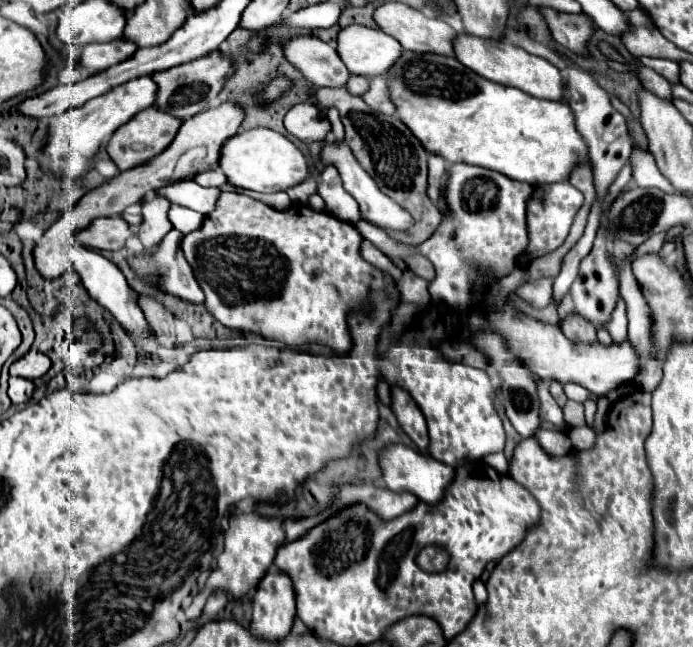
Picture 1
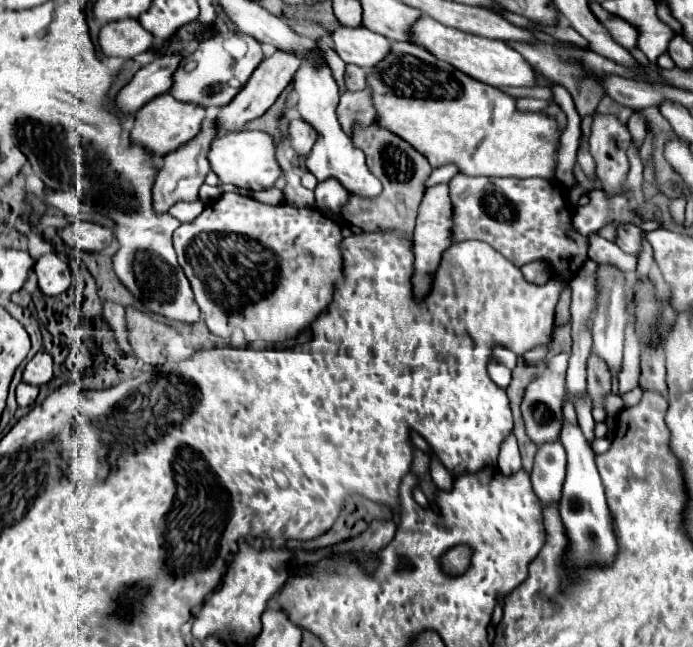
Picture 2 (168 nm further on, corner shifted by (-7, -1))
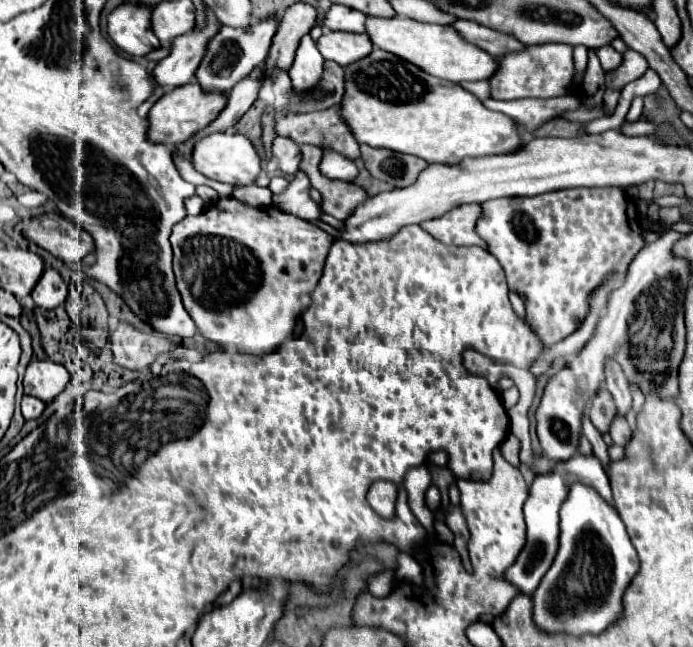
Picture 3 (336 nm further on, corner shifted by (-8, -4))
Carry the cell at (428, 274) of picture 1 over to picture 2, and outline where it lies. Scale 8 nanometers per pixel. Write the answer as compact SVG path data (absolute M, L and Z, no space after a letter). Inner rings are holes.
M372 123L366 129L356 125L352 141L356 147L360 147L364 151L366 165L368 165L370 173L382 181L384 191L376 199L360 199L360 197L352 195L352 199L348 199L348 203L342 207L340 217L344 221L360 227L362 231L400 229L410 235L414 231L416 209L424 195L424 181L428 179L428 175L432 171L428 159L422 153L418 153L414 147L408 147L408 143L404 139L378 127L376 123Z

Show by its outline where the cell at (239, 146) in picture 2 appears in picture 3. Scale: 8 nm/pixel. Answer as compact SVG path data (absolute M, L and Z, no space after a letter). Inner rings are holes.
M209 134L195 144L193 166L211 180L225 182L231 186L249 186L257 180L261 172L261 158L255 144L243 134Z

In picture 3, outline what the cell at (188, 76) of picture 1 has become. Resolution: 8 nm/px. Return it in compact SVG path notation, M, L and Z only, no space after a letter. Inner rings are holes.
M261 20L257 26L253 26L249 30L235 30L235 28L223 26L209 40L207 54L195 72L195 80L201 86L201 90L227 94L239 80L247 78L259 64L265 62L269 48L271 48L271 38L275 36L275 32L277 32L275 20Z

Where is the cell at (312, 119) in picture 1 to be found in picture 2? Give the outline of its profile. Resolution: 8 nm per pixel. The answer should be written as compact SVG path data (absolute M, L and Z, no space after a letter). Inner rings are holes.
M294 119L290 121L288 133L290 133L290 143L296 155L308 155L312 145L316 143L316 131L302 119Z

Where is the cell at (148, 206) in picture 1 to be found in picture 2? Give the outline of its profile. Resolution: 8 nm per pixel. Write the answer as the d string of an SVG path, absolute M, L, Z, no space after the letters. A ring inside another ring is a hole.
M206 119L202 123L200 133L194 139L190 139L188 143L178 147L176 151L170 151L168 155L164 155L164 163L162 163L160 171L158 171L158 177L156 177L156 183L154 183L154 189L152 189L154 209L156 211L168 211L178 201L194 201L194 199L198 199L198 189L200 189L200 185L204 183L204 177L210 171L206 153L210 149L212 139L218 133L220 133L220 127L214 123L214 119Z

